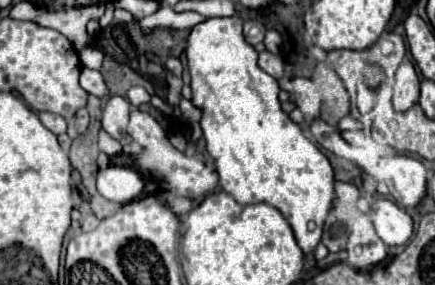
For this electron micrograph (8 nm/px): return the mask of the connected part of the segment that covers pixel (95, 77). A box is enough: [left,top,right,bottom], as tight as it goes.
[79,67,107,97]

